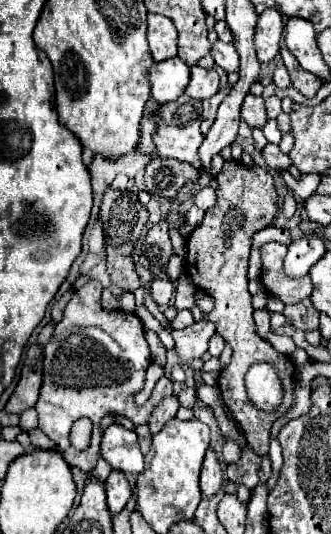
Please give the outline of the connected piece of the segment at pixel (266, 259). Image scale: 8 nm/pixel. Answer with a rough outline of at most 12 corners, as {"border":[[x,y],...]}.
{"border":[[261,246],[261,284],[267,296],[297,304],[311,296],[311,280],[283,272],[287,246]]}

